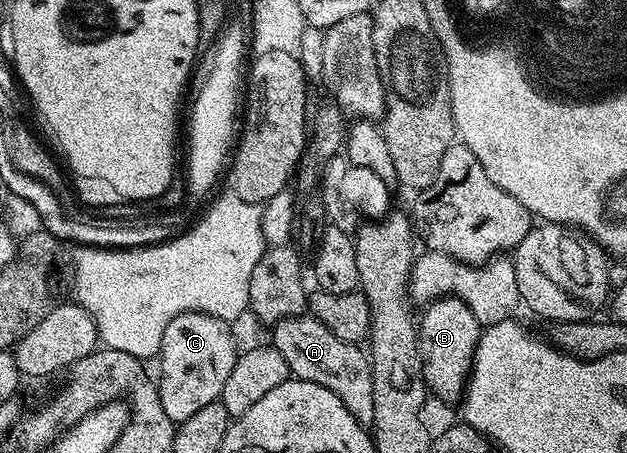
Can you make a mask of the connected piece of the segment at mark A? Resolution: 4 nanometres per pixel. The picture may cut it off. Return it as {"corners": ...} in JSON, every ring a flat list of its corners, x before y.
{"corners":[[311,316,283,318,271,327,271,345,282,352,282,360,286,360,289,375,307,382,318,384,322,388,330,388,342,404,358,420,360,425,371,427,374,420,374,384,372,383,372,364,368,355,355,342,338,340,326,324,322,324]]}

